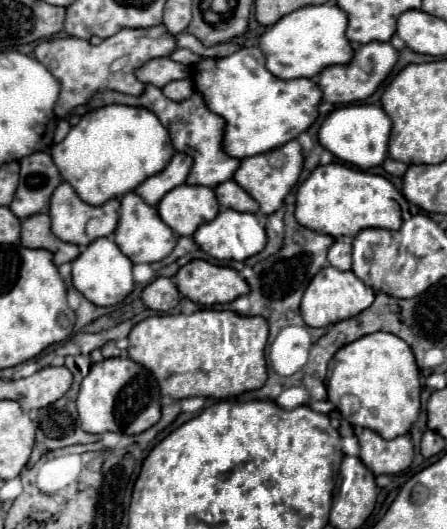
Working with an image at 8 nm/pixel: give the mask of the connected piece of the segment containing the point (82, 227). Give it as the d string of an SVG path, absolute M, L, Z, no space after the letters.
M62 183L62 185L58 185L58 189L54 189L54 197L50 199L50 211L48 213L50 213L50 219L52 219L52 233L60 241L86 247L94 239L114 233L116 221L118 221L118 207L120 207L118 199L110 199L100 207L88 205L76 195L76 191L68 183Z

